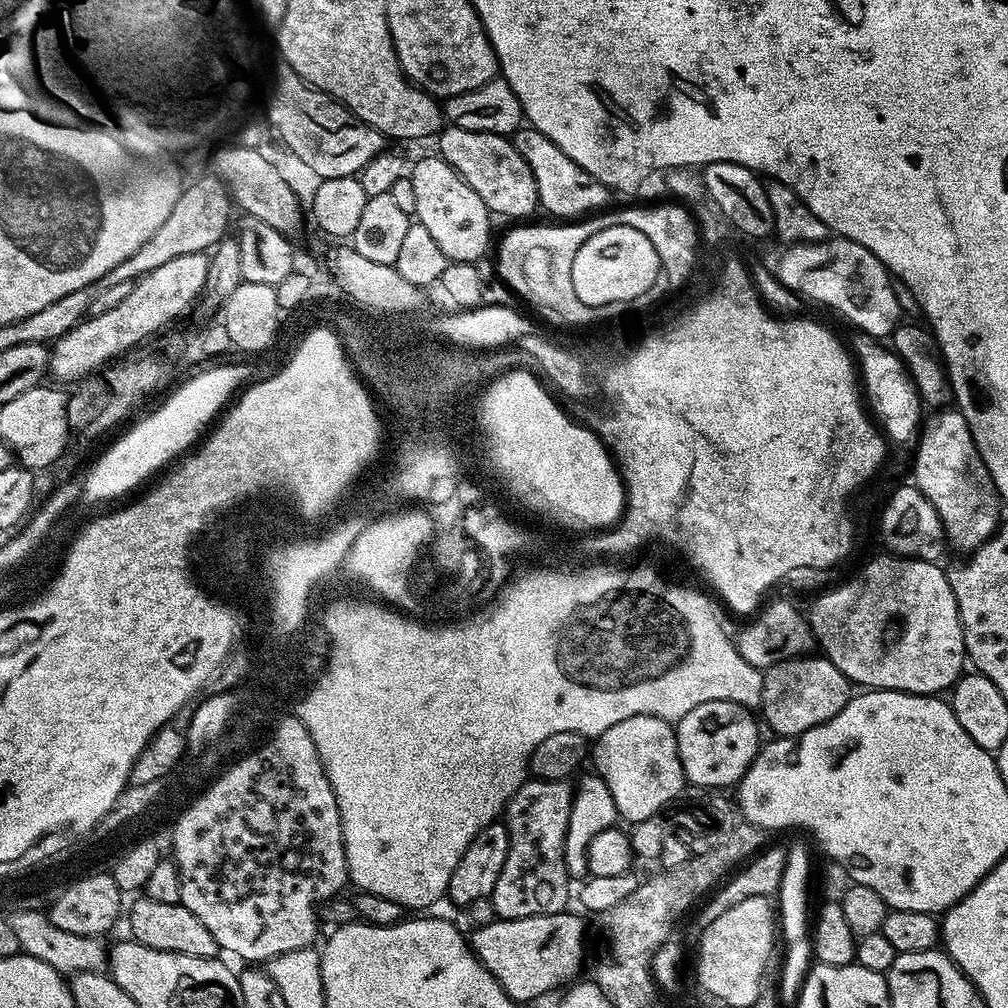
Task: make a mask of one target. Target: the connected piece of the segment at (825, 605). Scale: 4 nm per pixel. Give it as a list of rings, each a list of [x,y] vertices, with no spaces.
[[[887,559],[870,561],[857,580],[841,588],[833,587],[815,597],[817,600],[812,616],[810,612],[815,643],[819,647],[821,644],[823,655],[861,689],[913,692],[915,696],[947,693],[966,668],[964,631],[960,625],[954,590],[950,590],[948,573],[943,567],[939,568],[939,563],[931,560]]]

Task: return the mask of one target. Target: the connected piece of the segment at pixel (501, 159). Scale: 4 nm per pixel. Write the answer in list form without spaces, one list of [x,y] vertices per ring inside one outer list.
[[[448,126],[439,133],[439,140],[440,159],[445,160],[468,183],[470,190],[474,190],[474,194],[478,194],[482,202],[486,202],[489,212],[497,217],[528,218],[532,211],[537,211],[540,199],[534,174],[530,172],[526,158],[518,154],[515,143],[508,136]]]

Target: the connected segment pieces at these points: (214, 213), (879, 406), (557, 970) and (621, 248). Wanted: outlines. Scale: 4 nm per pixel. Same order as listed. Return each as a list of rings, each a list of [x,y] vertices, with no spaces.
[[[219,191],[204,192],[201,196],[181,195],[170,218],[156,231],[156,235],[147,237],[137,251],[134,257],[137,273],[147,274],[158,266],[166,266],[166,262],[174,258],[182,258],[190,254],[204,254],[215,249],[216,245],[229,235],[228,227],[232,224],[232,212],[234,213],[234,201],[231,195],[227,191]]]
[[[855,331],[852,335],[851,351],[857,356],[860,367],[860,380],[867,407],[885,437],[892,443],[909,442],[917,433],[922,415],[922,401],[916,392],[908,371],[891,349],[882,348],[875,337],[866,332]]]
[[[572,910],[534,918],[492,918],[470,936],[470,943],[482,966],[494,974],[502,990],[517,1002],[536,1000],[554,991],[559,984],[571,981],[571,976],[584,964],[584,924]]]
[[[631,226],[612,228],[612,232],[600,232],[596,240],[588,240],[588,244],[584,244],[584,252],[577,256],[574,294],[588,307],[610,303],[627,305],[646,295],[661,272],[658,253],[642,230],[633,230]]]

